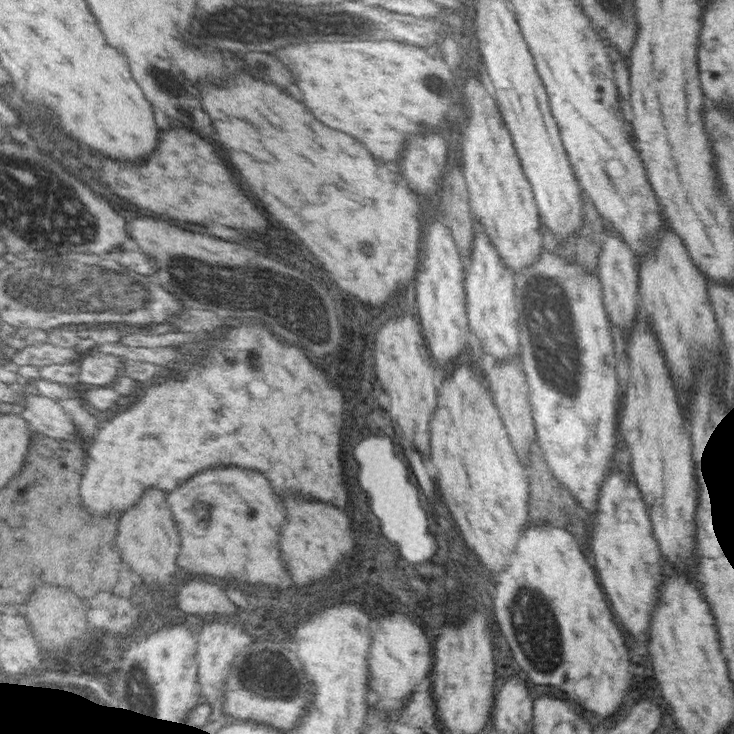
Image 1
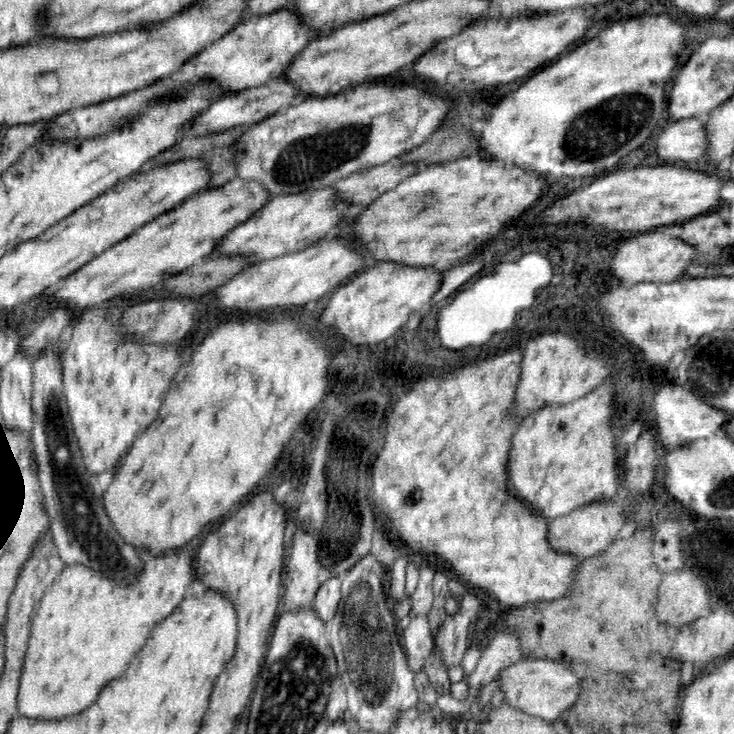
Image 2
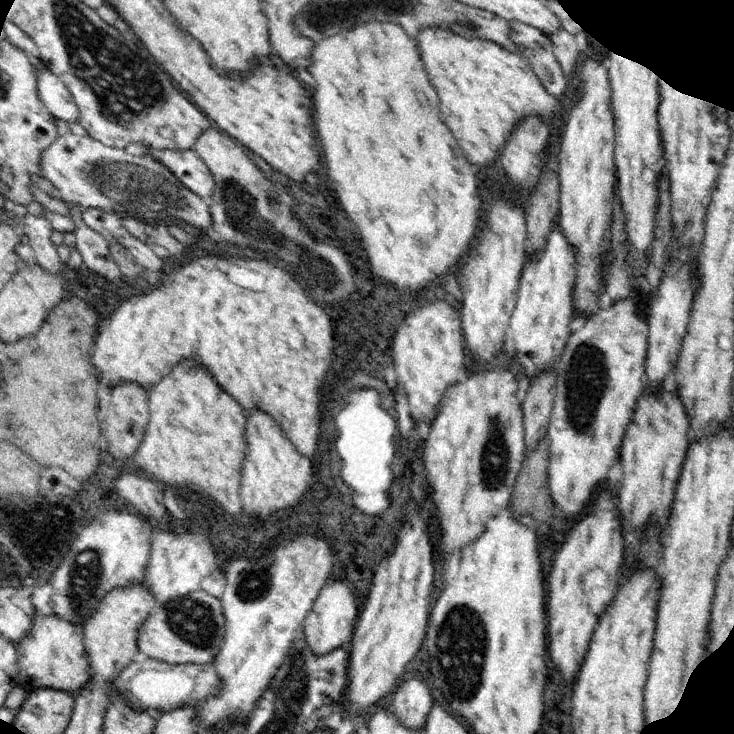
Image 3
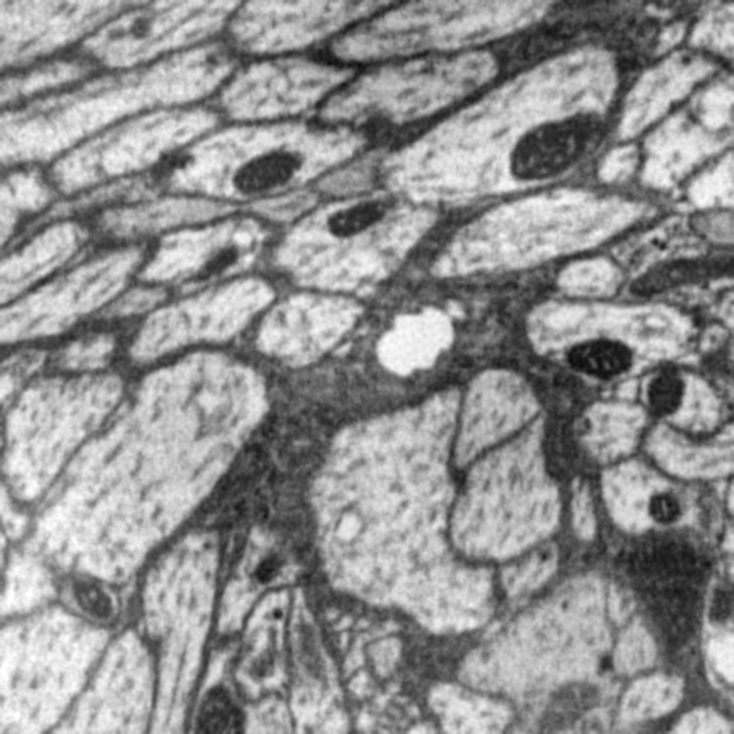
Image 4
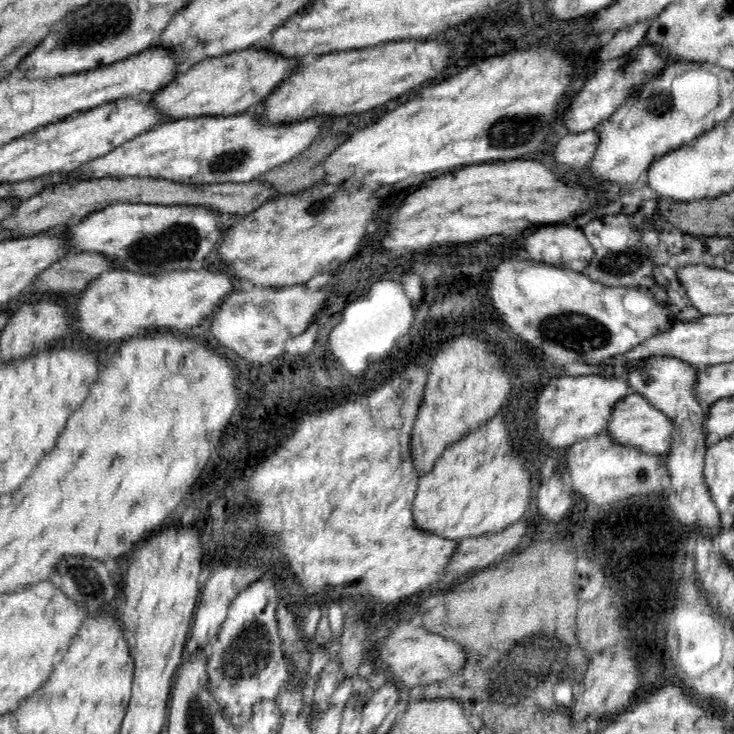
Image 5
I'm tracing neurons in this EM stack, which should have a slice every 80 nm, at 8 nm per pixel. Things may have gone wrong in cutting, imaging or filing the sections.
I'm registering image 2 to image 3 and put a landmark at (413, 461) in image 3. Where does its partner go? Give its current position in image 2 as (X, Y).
(460, 270)

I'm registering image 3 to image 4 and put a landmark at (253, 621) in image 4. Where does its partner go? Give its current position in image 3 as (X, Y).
(190, 155)

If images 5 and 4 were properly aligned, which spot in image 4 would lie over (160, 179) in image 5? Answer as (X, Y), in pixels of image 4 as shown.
(198, 199)

